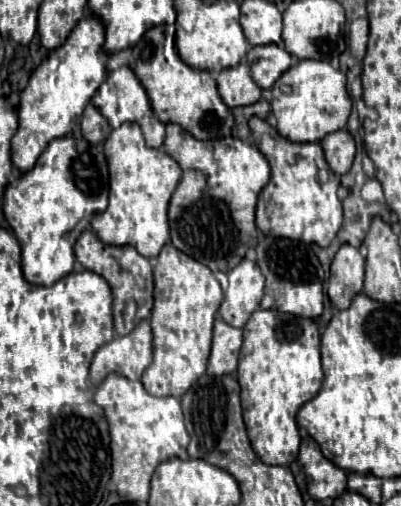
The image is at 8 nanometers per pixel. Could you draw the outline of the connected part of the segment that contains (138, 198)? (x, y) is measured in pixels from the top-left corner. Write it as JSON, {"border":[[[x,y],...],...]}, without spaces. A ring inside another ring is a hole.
{"border":[[[127,122],[119,130],[111,132],[111,136],[105,140],[105,156],[109,164],[109,206],[105,212],[93,216],[91,226],[99,236],[99,240],[103,240],[105,244],[133,246],[141,256],[155,258],[161,252],[161,248],[171,240],[167,208],[183,172],[179,164],[171,160],[171,156],[167,156],[167,152],[145,146],[143,132],[135,122]]]}

